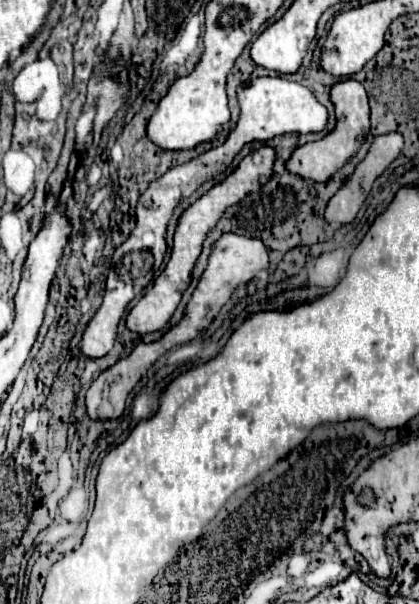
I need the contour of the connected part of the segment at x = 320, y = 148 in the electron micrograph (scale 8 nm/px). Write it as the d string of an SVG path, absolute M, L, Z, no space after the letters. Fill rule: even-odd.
M347 79L347 81L335 83L333 89L331 89L331 101L335 103L337 127L327 137L323 137L321 141L297 147L295 153L291 155L291 159L287 161L287 169L291 173L297 173L299 177L311 179L311 181L317 181L317 183L329 181L361 149L361 145L363 145L363 141L365 141L365 137L369 135L369 129L371 129L369 99L367 99L365 87L359 81Z

